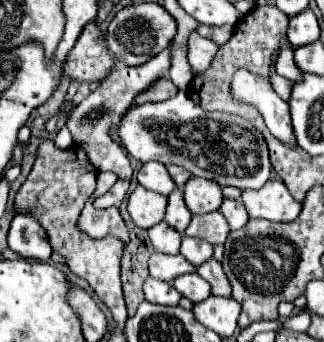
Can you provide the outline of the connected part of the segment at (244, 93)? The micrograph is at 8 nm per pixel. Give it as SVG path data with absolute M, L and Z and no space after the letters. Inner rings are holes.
M236 71L232 81L232 95L244 103L254 105L262 113L266 127L276 139L288 147L298 147L292 131L290 107L276 95L268 79L262 79L250 71Z

